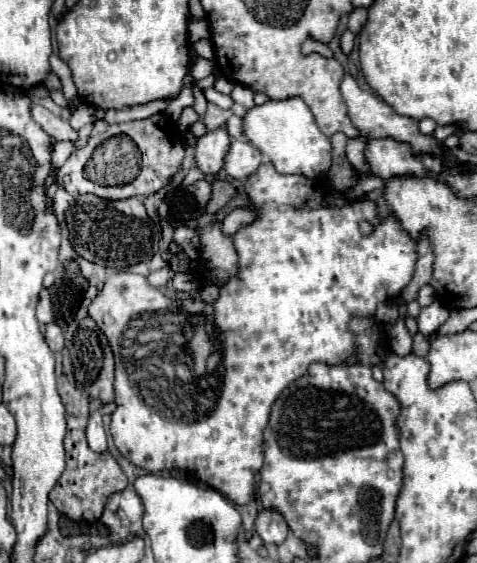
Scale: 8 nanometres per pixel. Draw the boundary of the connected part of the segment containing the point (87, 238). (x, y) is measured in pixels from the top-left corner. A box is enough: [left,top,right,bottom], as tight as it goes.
[67,194,161,268]

